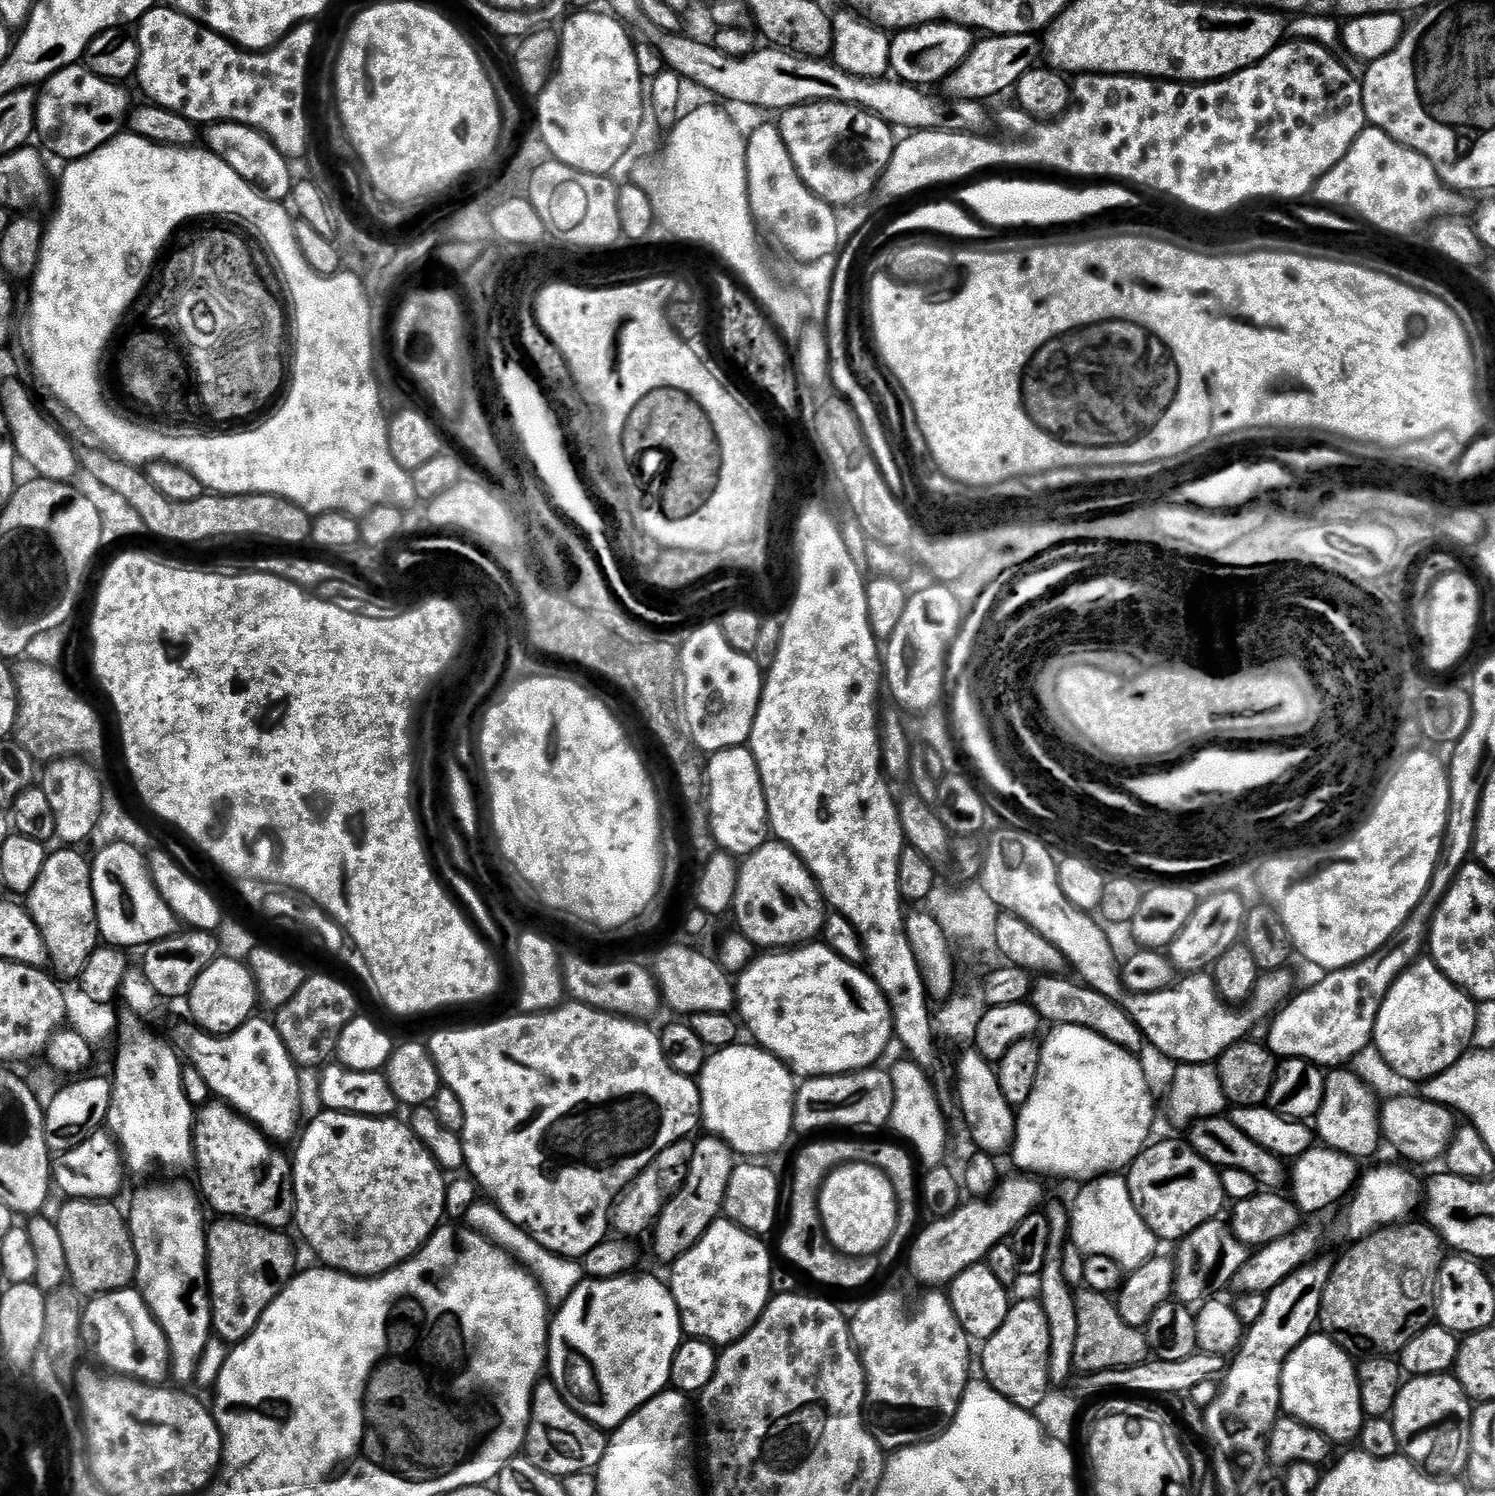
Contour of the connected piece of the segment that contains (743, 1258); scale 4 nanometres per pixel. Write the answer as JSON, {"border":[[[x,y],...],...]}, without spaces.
{"border":[[[717,1218],[704,1231],[704,1236],[686,1254],[671,1265],[672,1297],[680,1311],[680,1324],[685,1333],[694,1340],[706,1340],[713,1346],[727,1346],[746,1335],[766,1310],[774,1295],[772,1289],[772,1256],[759,1240],[755,1231],[740,1228],[732,1220]]]}

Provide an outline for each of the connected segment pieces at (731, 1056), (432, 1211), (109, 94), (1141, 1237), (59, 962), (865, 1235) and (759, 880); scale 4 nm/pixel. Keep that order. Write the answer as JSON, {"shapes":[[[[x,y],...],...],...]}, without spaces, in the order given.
{"shapes":[[[[744,1043],[717,1049],[707,1062],[699,1077],[701,1099],[701,1121],[711,1135],[719,1136],[728,1142],[735,1153],[746,1158],[762,1158],[764,1154],[778,1151],[793,1135],[795,1124],[793,1111],[796,1108],[796,1089],[798,1082],[795,1073],[783,1061],[763,1048]]],[[[327,1110],[321,1111],[321,1116],[316,1116],[312,1120],[312,1125],[309,1126],[308,1129],[303,1132],[299,1137],[300,1145],[296,1148],[296,1160],[294,1156],[294,1163],[290,1168],[290,1175],[292,1177],[292,1184],[296,1187],[296,1219],[294,1221],[295,1227],[300,1227],[300,1232],[304,1235],[304,1240],[309,1244],[310,1247],[316,1251],[316,1256],[321,1265],[326,1268],[334,1268],[337,1272],[346,1272],[350,1276],[359,1276],[361,1278],[375,1278],[378,1276],[384,1275],[384,1273],[391,1270],[391,1268],[397,1268],[400,1264],[404,1263],[405,1260],[412,1259],[413,1256],[416,1255],[417,1252],[423,1248],[425,1242],[431,1238],[432,1233],[436,1231],[437,1228],[441,1227],[442,1221],[445,1219],[446,1213],[445,1208],[447,1206],[447,1194],[449,1188],[449,1181],[444,1181],[444,1177],[446,1177],[446,1172],[443,1168],[440,1167],[438,1161],[436,1161],[435,1157],[432,1156],[432,1152],[420,1141],[419,1137],[416,1136],[414,1130],[411,1125],[404,1120],[400,1121],[400,1118],[385,1118],[383,1116],[355,1116],[354,1114],[350,1114],[349,1112],[330,1112]]],[[[83,63],[71,64],[45,80],[36,97],[35,135],[64,162],[94,154],[125,131],[130,103],[127,87],[94,74]]],[[[1113,1174],[1089,1180],[1070,1204],[1072,1221],[1071,1243],[1085,1257],[1095,1258],[1103,1254],[1105,1258],[1114,1258],[1126,1270],[1142,1267],[1157,1255],[1158,1241],[1150,1226],[1143,1221],[1142,1215],[1131,1201],[1128,1181],[1123,1175]]],[[[60,846],[57,849],[57,852],[47,853],[42,872],[26,895],[26,907],[46,942],[51,971],[57,977],[65,976],[75,981],[86,970],[102,940],[92,889],[92,864],[89,857],[84,857],[75,847]]],[[[844,1164],[828,1175],[820,1191],[820,1213],[824,1229],[838,1251],[846,1256],[876,1256],[892,1240],[902,1205],[896,1201],[891,1182],[869,1164]]],[[[779,842],[763,844],[757,852],[743,861],[740,885],[736,888],[734,917],[740,923],[739,935],[744,936],[760,950],[791,950],[815,941],[823,933],[826,921],[826,901],[820,885],[816,883],[804,861],[793,848]]]]}

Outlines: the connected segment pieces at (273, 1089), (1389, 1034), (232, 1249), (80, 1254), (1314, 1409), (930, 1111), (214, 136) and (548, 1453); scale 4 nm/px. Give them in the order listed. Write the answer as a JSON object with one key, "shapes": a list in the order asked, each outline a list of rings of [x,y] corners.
{"shapes":[[[[251,1018],[227,1036],[212,1035],[196,1023],[186,1022],[178,1025],[172,1036],[187,1063],[201,1072],[213,1097],[235,1108],[273,1141],[281,1142],[297,1135],[302,1072],[292,1061],[271,1019]]],[[[1430,958],[1413,962],[1392,983],[1376,1019],[1374,1048],[1404,1080],[1427,1082],[1454,1066],[1473,1043],[1477,1001],[1462,991]]],[[[216,1218],[206,1232],[208,1238],[208,1293],[212,1296],[212,1326],[215,1335],[225,1342],[244,1340],[260,1324],[265,1310],[276,1301],[282,1286],[297,1275],[296,1248],[283,1231],[265,1228],[250,1220]]],[[[69,1199],[64,1203],[56,1225],[66,1249],[68,1278],[75,1289],[81,1294],[99,1294],[129,1287],[136,1278],[136,1255],[125,1213],[109,1201]]],[[[1311,1334],[1293,1350],[1282,1370],[1281,1402],[1291,1419],[1318,1430],[1333,1445],[1359,1437],[1365,1422],[1360,1397],[1360,1377],[1353,1357],[1327,1334]]],[[[903,1059],[889,1069],[895,1090],[894,1110],[889,1123],[891,1128],[914,1144],[913,1149],[918,1156],[920,1154],[919,1159],[927,1165],[927,1169],[939,1168],[948,1156],[947,1121],[945,1115],[942,1112],[940,1114],[940,1102],[928,1078],[929,1073],[916,1061]]],[[[216,123],[207,125],[200,136],[208,151],[222,158],[244,181],[259,189],[264,197],[281,202],[291,197],[294,185],[291,163],[263,132],[240,123]]],[[[541,1379],[532,1395],[532,1413],[528,1423],[526,1455],[538,1466],[538,1470],[546,1470],[546,1474],[561,1478],[570,1474],[595,1472],[602,1462],[610,1440],[605,1429],[591,1424],[582,1414],[578,1414],[562,1398],[558,1386],[551,1379]]]]}

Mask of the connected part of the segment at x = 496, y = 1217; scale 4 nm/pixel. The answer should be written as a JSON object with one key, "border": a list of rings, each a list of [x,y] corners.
{"border":[[[477,1202],[470,1206],[466,1219],[467,1227],[473,1228],[475,1232],[481,1232],[483,1236],[487,1236],[492,1243],[504,1249],[517,1264],[523,1266],[529,1273],[534,1274],[544,1289],[544,1295],[549,1305],[565,1304],[573,1290],[580,1285],[580,1281],[585,1279],[585,1269],[575,1259],[559,1256],[550,1250],[546,1250],[546,1246],[542,1246],[536,1241],[526,1229],[510,1222],[504,1211],[496,1207],[495,1203],[487,1203]]]}

